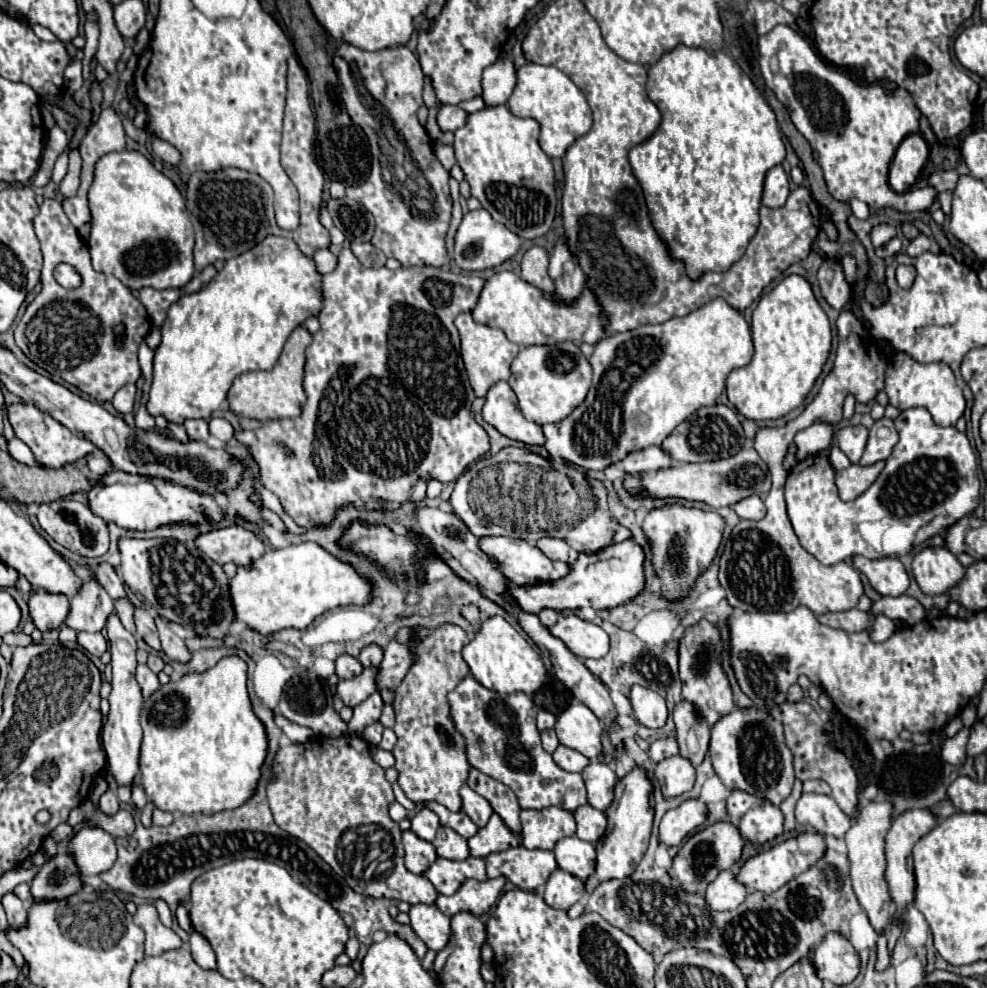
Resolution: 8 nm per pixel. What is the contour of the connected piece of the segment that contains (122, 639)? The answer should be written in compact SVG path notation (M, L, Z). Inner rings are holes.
M113 613L107 619L107 637L109 637L109 653L113 657L111 665L113 665L113 691L109 695L109 717L107 723L103 725L103 733L101 733L101 741L103 741L103 749L107 753L107 769L111 773L111 777L115 779L115 783L119 787L133 787L133 779L139 773L139 745L141 745L141 725L139 725L139 711L143 705L143 697L139 693L139 685L135 681L135 651L137 651L137 643L135 637L121 625L119 617Z

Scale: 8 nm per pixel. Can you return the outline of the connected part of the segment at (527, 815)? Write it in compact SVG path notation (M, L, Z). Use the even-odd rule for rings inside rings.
M561 807L547 809L523 809L523 847L527 849L553 849L563 837L575 835L573 813Z

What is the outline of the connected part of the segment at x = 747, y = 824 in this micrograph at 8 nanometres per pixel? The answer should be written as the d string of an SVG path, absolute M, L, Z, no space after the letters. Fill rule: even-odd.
M743 791L731 793L727 799L727 815L749 843L763 845L783 833L783 813L779 807Z

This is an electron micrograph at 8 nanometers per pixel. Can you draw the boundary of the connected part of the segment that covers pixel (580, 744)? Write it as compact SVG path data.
M581 703L569 705L557 717L555 733L561 745L575 749L589 759L597 759L597 755L601 753L603 725L595 717L595 713Z

